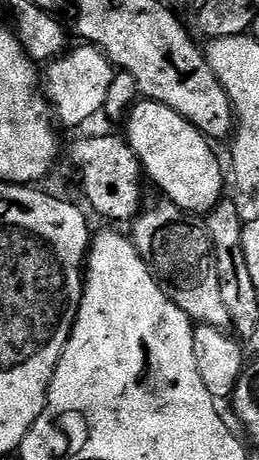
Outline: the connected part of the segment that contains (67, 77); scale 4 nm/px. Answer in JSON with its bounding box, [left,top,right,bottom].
[44,44,116,126]

